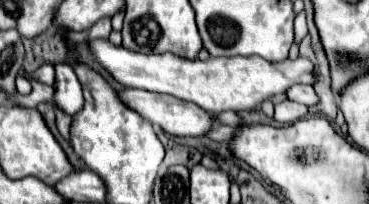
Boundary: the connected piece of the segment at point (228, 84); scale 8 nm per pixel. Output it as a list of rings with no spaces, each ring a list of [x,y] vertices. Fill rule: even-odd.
[[[93,40],[89,44],[91,52],[95,54],[95,58],[101,62],[103,68],[107,68],[113,78],[119,84],[131,86],[131,88],[141,88],[141,90],[151,90],[151,92],[161,92],[161,94],[171,94],[175,98],[187,100],[187,102],[195,102],[197,106],[219,114],[225,110],[253,110],[257,108],[261,102],[269,100],[271,96],[277,94],[285,94],[289,90],[289,86],[295,84],[307,84],[307,86],[315,86],[317,84],[317,74],[315,74],[315,66],[311,60],[297,56],[295,60],[287,58],[283,62],[267,62],[261,56],[233,56],[233,58],[209,58],[205,62],[201,60],[181,60],[179,56],[171,56],[171,54],[137,54],[137,52],[129,52],[127,48],[115,48],[109,40]]]

